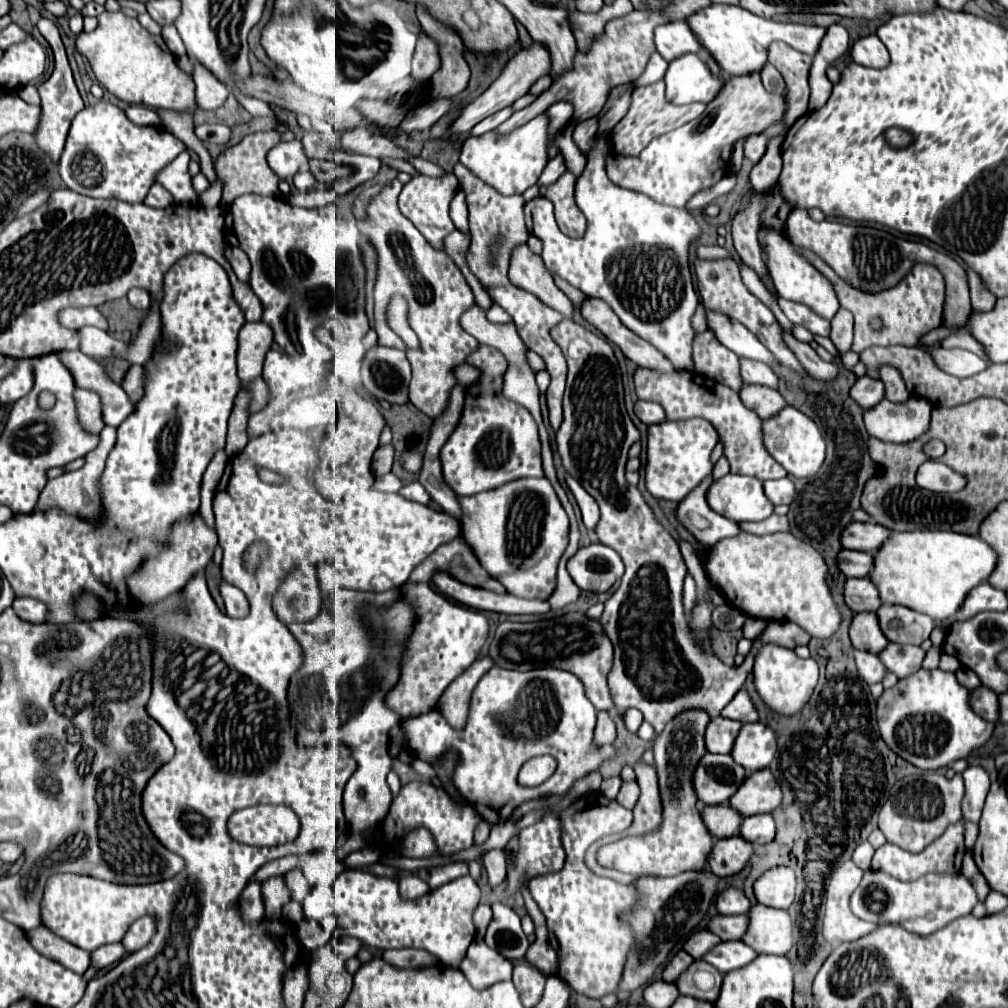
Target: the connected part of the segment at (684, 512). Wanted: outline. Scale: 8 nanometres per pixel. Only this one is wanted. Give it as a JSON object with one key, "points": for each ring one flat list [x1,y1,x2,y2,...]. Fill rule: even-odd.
{"points":[[710,475,700,487,696,487,680,505,678,505,678,517,682,525,694,535,696,541,702,541,704,545,712,547,714,543,726,539,726,537,736,537,742,533,740,525,736,521,730,521,722,517,720,513,712,511,710,505,706,503,706,492,713,482]]}

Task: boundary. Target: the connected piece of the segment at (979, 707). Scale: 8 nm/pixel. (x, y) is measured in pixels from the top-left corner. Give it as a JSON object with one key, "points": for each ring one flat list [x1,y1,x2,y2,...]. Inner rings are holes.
{"points":[[978,687,972,691,972,709,984,719,984,715,992,715,988,711,996,711,998,693,990,691,988,687]]}

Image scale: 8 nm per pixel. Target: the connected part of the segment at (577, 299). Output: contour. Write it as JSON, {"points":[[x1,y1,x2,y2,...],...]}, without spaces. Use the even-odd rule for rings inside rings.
{"points":[[554,279,556,281,556,285,570,297,570,301,576,305,576,309,580,309,582,307,582,303,588,299,586,295,582,295,578,289,574,289,574,287,570,287,568,283,564,283,564,279]]}

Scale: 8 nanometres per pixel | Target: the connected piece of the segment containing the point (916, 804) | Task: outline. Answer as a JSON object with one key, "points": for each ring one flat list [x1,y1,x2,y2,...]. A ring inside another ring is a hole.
{"points":[[936,771,910,775,896,783,892,797,880,809,878,827,890,843,910,853,920,853,926,845,938,839,950,825,962,821,962,799,964,783,958,773,952,779,946,779]]}

